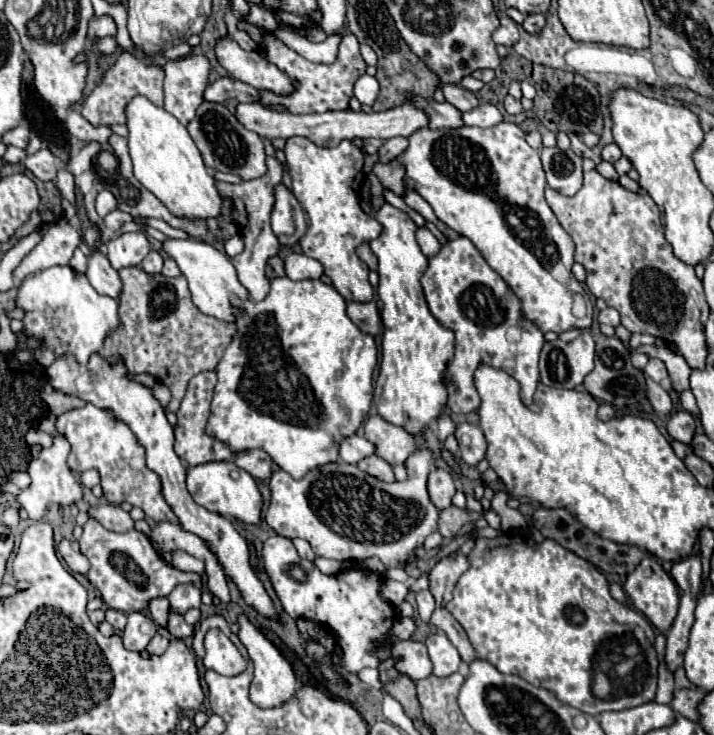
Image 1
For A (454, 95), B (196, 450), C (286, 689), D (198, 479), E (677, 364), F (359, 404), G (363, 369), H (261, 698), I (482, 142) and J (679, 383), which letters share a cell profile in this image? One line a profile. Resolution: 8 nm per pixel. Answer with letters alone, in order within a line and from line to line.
A
B
C H
D
E J
F G
I

